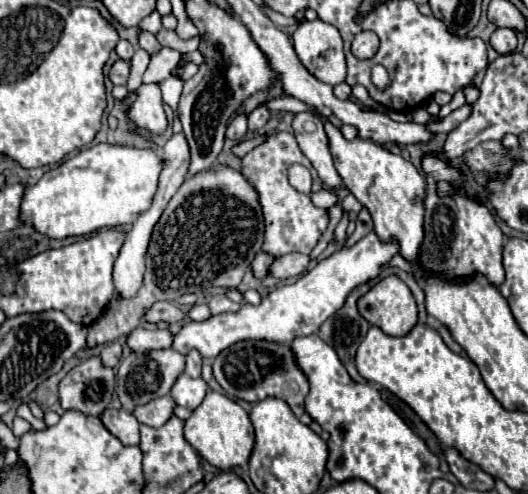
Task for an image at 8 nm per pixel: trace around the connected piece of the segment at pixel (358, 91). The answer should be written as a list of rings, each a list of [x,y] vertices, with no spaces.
[[[354,85],[352,87],[352,95],[356,97],[356,99],[360,99],[364,105],[368,105],[368,107],[372,107],[374,111],[384,111],[380,105],[376,105],[372,99],[370,99],[370,95],[368,95],[368,91],[362,87],[362,85]]]

